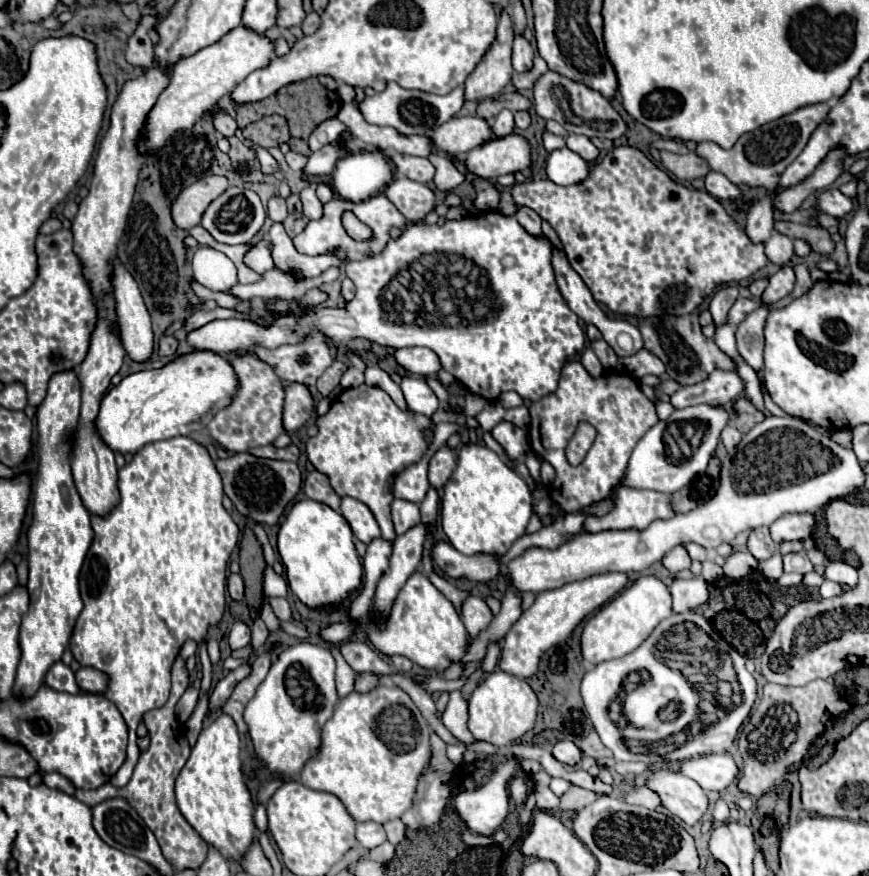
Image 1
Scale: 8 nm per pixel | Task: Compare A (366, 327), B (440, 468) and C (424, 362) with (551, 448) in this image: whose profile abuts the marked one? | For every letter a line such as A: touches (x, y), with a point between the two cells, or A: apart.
A: touches (557, 383)
B: apart
C: apart

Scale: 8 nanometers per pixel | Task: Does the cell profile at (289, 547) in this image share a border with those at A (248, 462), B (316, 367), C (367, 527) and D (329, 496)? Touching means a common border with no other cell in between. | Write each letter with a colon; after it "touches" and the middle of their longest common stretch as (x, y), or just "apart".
A: touches (290, 504)
B: apart
C: touches (347, 522)
D: touches (321, 502)

